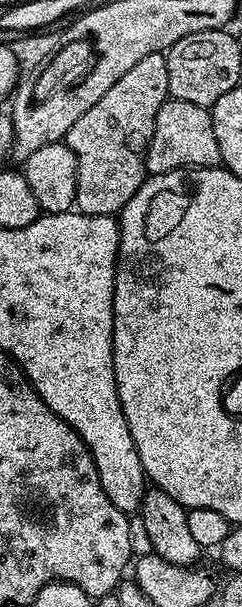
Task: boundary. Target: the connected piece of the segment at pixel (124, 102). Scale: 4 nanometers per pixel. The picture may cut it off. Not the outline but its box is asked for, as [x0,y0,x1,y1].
[65,53,170,217]

